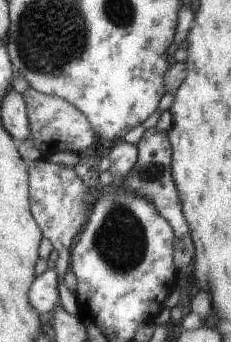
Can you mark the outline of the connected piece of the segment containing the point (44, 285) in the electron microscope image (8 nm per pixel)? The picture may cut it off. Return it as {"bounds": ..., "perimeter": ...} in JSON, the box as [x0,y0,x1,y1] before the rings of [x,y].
{"bounds":[28,268,60,314],"perimeter":[[[47,268],[40,275],[36,275],[29,286],[28,302],[39,314],[52,312],[60,304],[56,290],[58,284],[56,276],[58,274],[55,268]]]}

